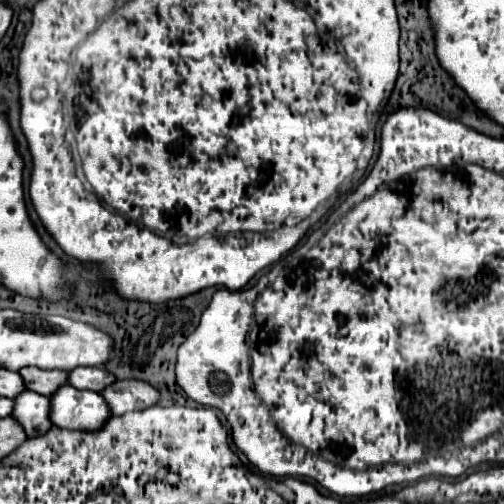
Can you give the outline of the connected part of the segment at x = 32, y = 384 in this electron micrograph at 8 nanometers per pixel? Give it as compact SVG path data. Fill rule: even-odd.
M22 368L20 376L28 390L34 390L42 396L52 396L60 386L68 382L68 372L64 370L40 370L40 368Z

